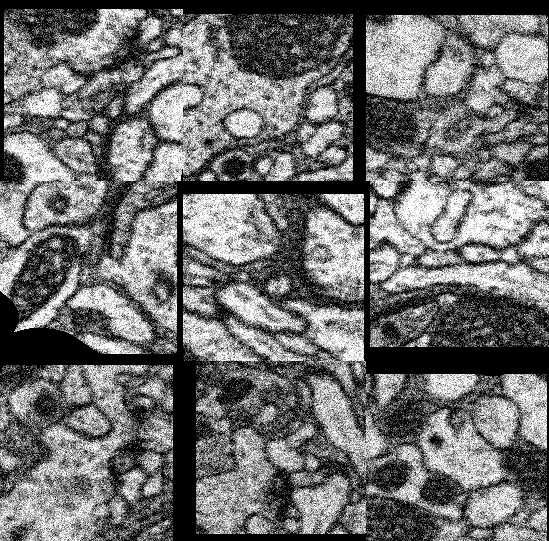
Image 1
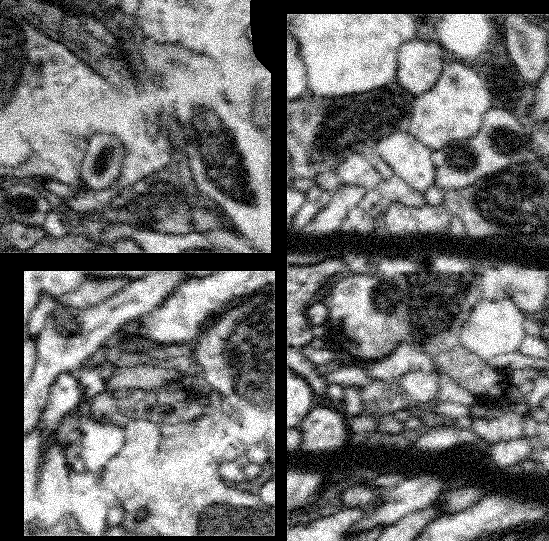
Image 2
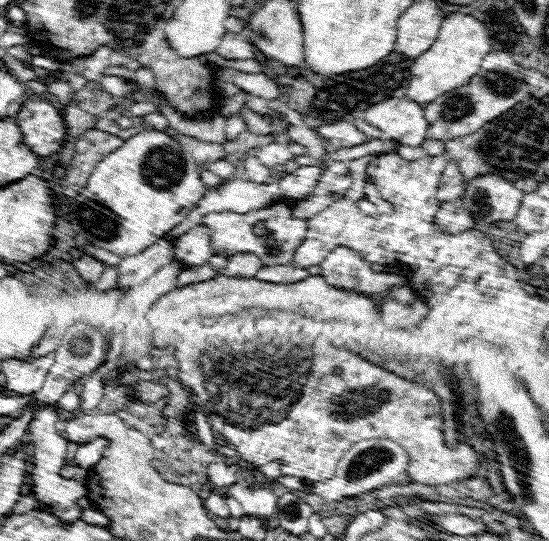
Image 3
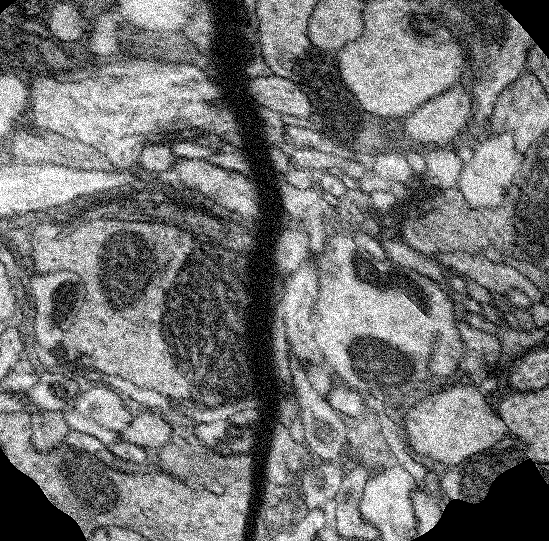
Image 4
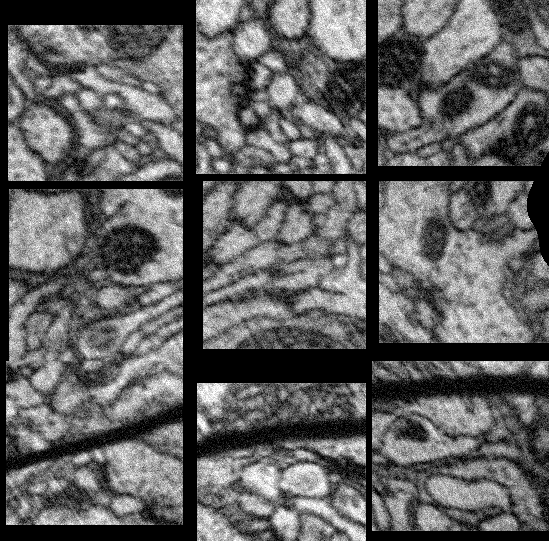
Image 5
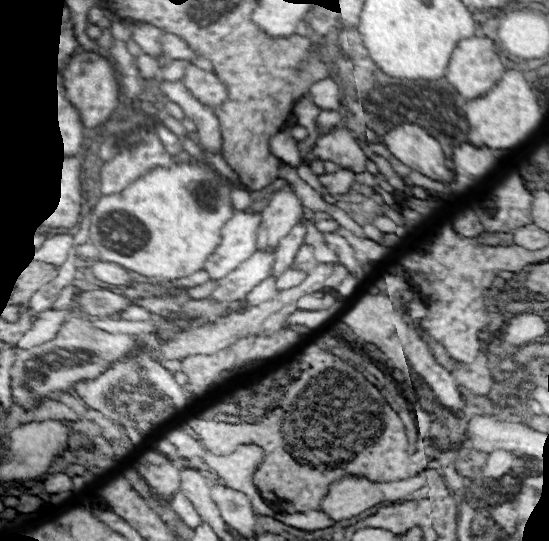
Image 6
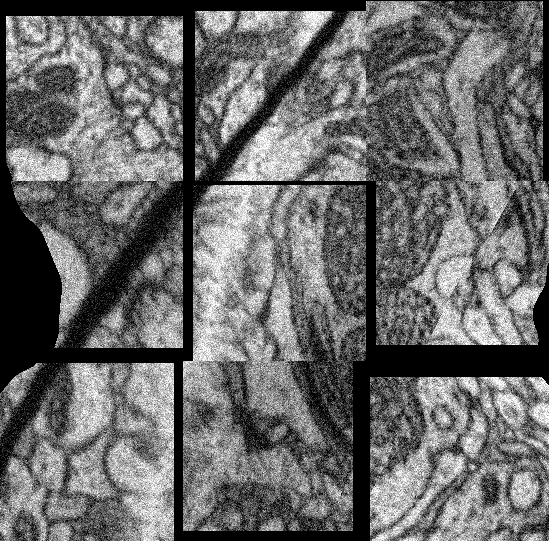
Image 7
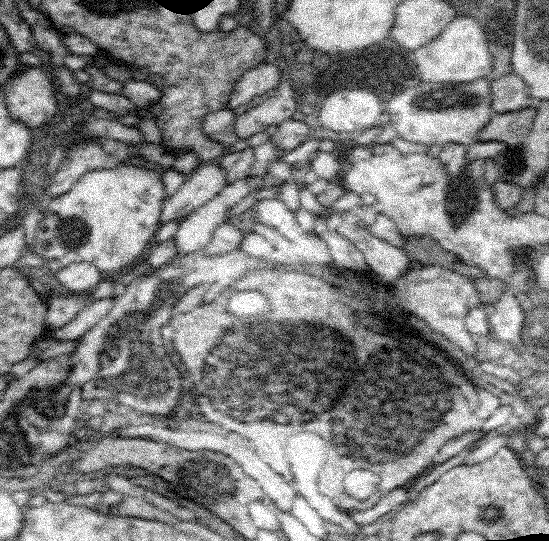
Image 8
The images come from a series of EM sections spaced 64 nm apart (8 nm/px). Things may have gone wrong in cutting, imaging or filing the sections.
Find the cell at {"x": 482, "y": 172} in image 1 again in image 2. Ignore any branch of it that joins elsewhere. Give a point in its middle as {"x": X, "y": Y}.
{"x": 507, "y": 455}

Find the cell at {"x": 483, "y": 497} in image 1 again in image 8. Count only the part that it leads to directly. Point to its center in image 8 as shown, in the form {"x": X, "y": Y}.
{"x": 344, "y": 111}

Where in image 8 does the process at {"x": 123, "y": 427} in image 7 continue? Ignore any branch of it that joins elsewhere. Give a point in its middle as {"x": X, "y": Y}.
{"x": 453, "y": 156}

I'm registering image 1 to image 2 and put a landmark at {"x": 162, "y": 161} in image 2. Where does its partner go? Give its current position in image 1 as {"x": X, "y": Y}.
{"x": 99, "y": 272}

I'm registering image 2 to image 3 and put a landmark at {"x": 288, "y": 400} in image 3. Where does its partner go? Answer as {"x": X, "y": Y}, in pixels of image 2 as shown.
{"x": 5, "y": 87}

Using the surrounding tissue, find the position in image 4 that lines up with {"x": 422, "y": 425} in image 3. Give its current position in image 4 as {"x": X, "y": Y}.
{"x": 82, "y": 247}

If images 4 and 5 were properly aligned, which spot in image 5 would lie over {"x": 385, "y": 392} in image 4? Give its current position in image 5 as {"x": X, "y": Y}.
{"x": 105, "y": 265}

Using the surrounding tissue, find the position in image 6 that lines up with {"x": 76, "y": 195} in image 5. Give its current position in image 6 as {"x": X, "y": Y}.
{"x": 74, "y": 169}

